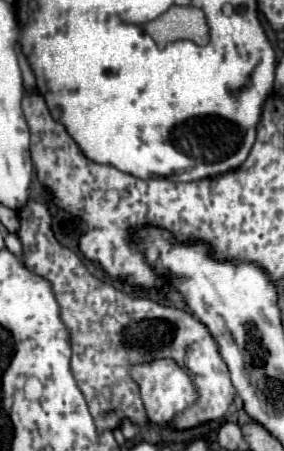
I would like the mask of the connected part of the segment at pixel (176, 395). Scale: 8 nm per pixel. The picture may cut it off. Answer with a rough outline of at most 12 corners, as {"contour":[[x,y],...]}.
{"contour":[[173,360],[133,368],[147,416],[167,424],[197,390]]}

